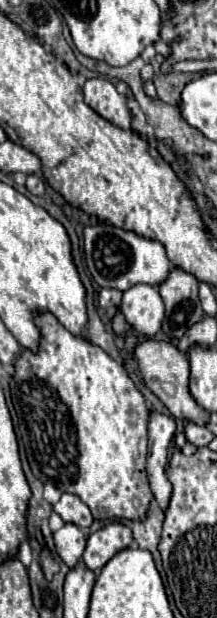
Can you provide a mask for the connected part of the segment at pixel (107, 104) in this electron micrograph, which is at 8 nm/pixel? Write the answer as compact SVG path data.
M95 77L89 79L83 87L85 103L97 111L109 123L129 131L131 129L131 113L127 107L127 97L115 89L115 85L107 79Z

